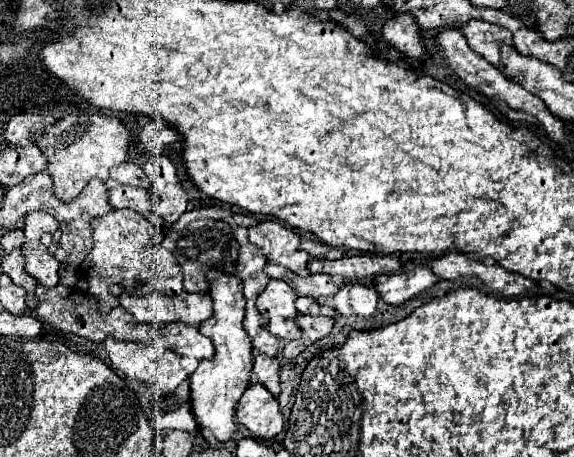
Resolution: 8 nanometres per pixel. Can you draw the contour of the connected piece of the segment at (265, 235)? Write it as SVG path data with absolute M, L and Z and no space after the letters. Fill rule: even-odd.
M260 221L256 227L248 227L248 239L262 249L270 263L282 265L302 277L310 275L310 255L300 251L300 237L296 231L276 221Z

